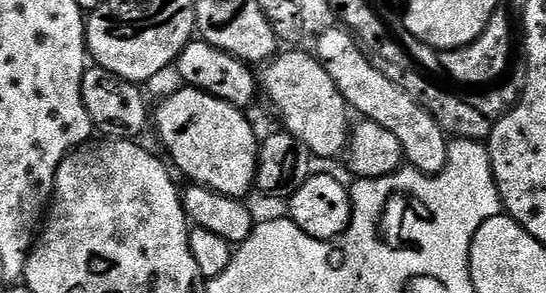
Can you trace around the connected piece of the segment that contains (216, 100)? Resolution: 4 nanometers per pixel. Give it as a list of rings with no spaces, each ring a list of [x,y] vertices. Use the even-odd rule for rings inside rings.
[[[182,86],[179,92],[174,92],[162,105],[159,106],[158,112],[156,108],[156,120],[158,116],[158,132],[162,135],[162,144],[170,151],[170,156],[174,159],[173,167],[183,172],[184,175],[190,179],[190,182],[195,182],[197,185],[206,188],[215,188],[218,192],[223,192],[225,196],[236,196],[239,198],[245,197],[245,192],[255,187],[256,177],[258,174],[258,153],[260,151],[260,136],[254,133],[254,128],[250,125],[250,120],[245,116],[243,109],[239,105],[229,101],[223,100],[221,96],[208,94],[204,88],[196,88],[193,86]]]

